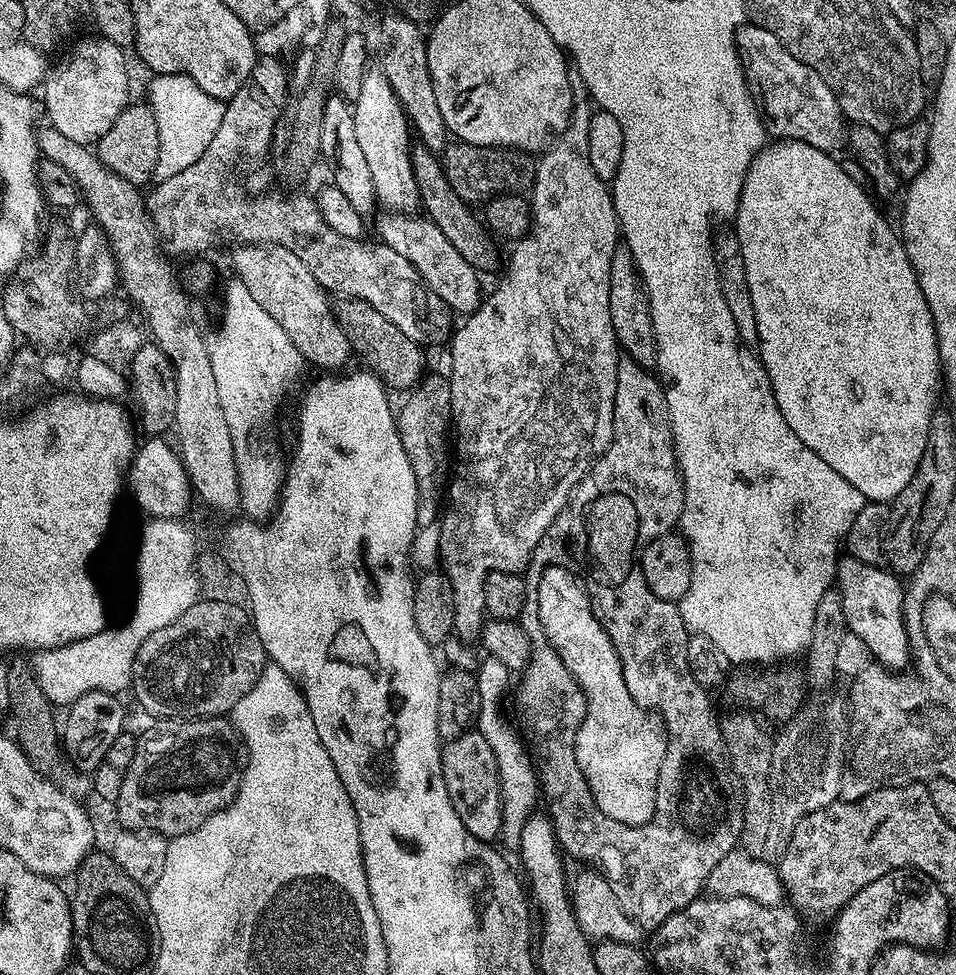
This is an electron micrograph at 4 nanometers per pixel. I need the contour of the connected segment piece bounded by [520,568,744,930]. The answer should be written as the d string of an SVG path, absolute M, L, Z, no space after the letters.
M640 568L622 584L620 590L590 590L588 594L589 606L613 643L613 648L621 660L626 687L637 703L644 709L659 713L663 720L668 716L682 716L682 720L692 718L692 724L688 724L688 728L686 722L682 722L682 736L667 734L665 756L662 758L657 780L657 798L680 798L682 804L680 810L668 810L666 816L673 816L676 821L686 820L686 826L680 826L682 822L671 825L667 822L657 824L652 820L652 828L648 828L648 836L644 836L644 825L628 825L624 828L624 822L612 824L612 818L604 820L606 814L595 805L590 786L575 760L574 737L581 720L576 716L527 716L525 713L521 713L520 718L535 739L536 752L540 755L538 784L542 789L542 800L548 803L546 815L552 821L557 844L569 857L572 855L585 860L588 863L585 865L604 875L606 882L610 882L610 890L614 890L614 898L618 898L622 910L626 910L626 914L635 924L644 930L655 930L662 921L670 918L670 914L682 910L706 888L702 883L702 874L688 874L688 866L680 866L684 852L682 831L685 834L696 832L696 836L712 836L712 828L724 828L724 820L728 820L728 816L736 816L732 824L742 826L744 801L736 804L736 792L732 792L732 784L728 784L728 776L724 776L724 752L720 752L720 744L716 746L716 750L708 750L714 746L708 746L708 742L704 746L704 742L700 740L700 724L694 724L696 716L706 716L706 720L712 720L712 715L704 693L689 679L684 648L690 633L679 607L671 600L658 598L658 594L650 590L644 571Z

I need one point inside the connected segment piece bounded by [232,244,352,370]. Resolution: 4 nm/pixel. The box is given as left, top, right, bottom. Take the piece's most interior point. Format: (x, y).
(277, 280)

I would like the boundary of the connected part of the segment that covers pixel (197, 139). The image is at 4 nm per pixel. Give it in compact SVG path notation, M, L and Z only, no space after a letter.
M153 75L151 79L146 103L152 107L152 117L158 126L160 149L154 177L162 181L174 178L174 174L186 170L186 166L194 166L194 162L206 154L206 146L210 146L214 134L218 134L218 126L222 126L225 101L206 94L189 76Z

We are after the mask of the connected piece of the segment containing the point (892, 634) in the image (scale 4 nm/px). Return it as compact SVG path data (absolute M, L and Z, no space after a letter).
M848 554L836 565L834 588L841 596L847 631L862 638L871 659L889 670L907 669L904 667L909 667L910 649L904 629L905 585L901 577L879 563L867 564Z

